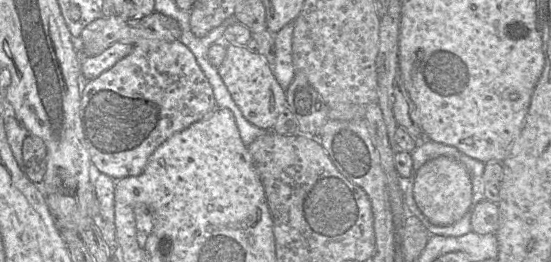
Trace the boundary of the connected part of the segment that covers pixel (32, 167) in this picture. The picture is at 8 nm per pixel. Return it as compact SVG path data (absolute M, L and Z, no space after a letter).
M28 135L22 145L23 167L27 178L41 187L47 169L47 148L44 141Z

